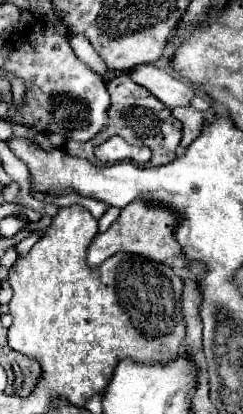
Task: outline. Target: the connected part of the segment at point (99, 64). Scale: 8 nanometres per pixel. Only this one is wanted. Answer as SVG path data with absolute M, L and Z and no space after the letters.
M72 34L70 38L68 38L68 42L70 42L70 48L74 50L74 54L86 64L86 66L90 66L96 74L100 74L100 76L104 76L106 74L106 64L102 62L102 58L94 52L94 48L92 48L92 44L88 42L88 38L84 36L84 34Z

